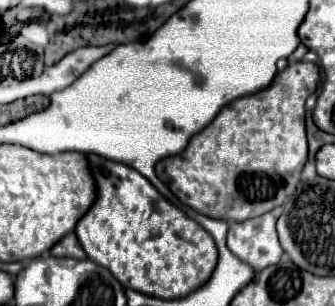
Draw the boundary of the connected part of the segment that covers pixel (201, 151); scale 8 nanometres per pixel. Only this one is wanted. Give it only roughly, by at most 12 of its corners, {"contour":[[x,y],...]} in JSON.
{"contour":[[319,68],[221,110],[159,180],[209,218],[281,206],[307,160]]}

